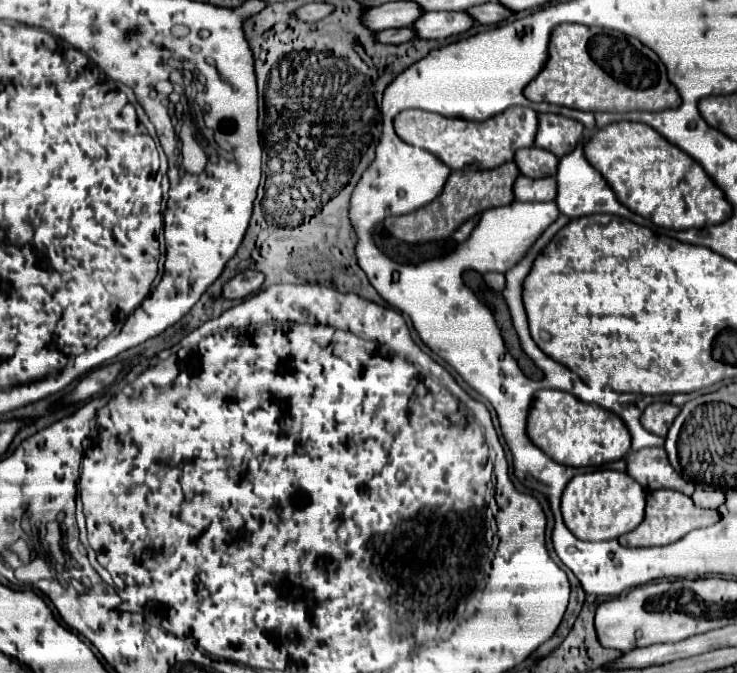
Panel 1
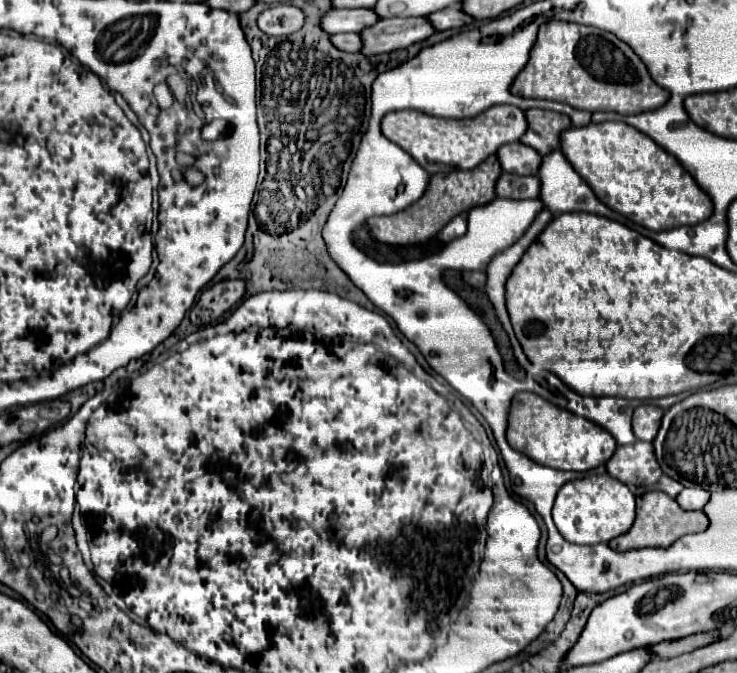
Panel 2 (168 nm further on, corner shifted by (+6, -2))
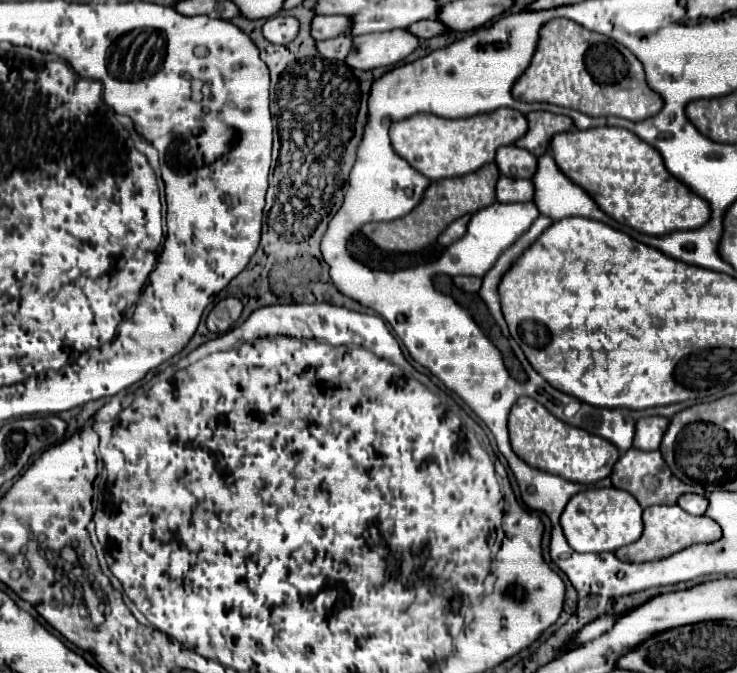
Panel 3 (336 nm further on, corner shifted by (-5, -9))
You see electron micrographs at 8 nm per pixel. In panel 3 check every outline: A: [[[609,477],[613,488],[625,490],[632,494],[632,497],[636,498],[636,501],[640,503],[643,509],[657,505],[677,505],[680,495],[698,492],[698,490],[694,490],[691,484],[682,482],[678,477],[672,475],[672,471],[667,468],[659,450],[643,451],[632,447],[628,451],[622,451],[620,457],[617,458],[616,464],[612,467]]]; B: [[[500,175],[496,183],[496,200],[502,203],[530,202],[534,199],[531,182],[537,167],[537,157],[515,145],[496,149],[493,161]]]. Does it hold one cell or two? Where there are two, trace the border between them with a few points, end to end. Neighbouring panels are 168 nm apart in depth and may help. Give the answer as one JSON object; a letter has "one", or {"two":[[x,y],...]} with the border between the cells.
{"A":"one","B":{"two":[[501,175],[516,177],[530,179]]}}

